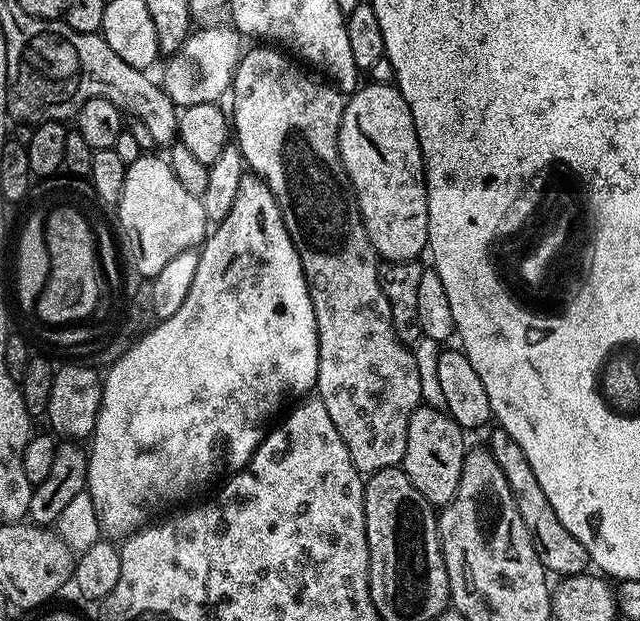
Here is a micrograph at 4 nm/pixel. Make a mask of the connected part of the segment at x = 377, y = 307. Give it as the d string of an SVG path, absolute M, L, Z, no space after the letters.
M275 46L259 47L263 48L251 48L247 53L244 51L238 57L234 67L233 91L229 96L229 99L231 98L229 116L233 121L233 136L239 145L246 167L250 171L252 168L255 171L252 173L262 180L263 183L267 184L271 193L275 195L275 201L279 203L283 221L291 235L291 241L295 243L295 249L301 258L301 266L307 279L307 289L311 291L315 325L319 331L318 397L325 402L325 408L329 410L329 418L333 418L333 426L337 426L337 434L341 434L341 438L353 458L353 466L360 474L370 474L380 472L386 468L394 468L403 463L411 415L424 403L423 376L419 373L419 364L415 361L414 354L399 341L400 329L397 327L394 317L391 316L391 302L386 293L383 292L381 268L380 265L375 265L377 253L374 242L371 240L371 235L367 231L366 225L363 224L363 215L359 212L359 202L355 198L355 189L352 188L351 179L347 177L347 171L344 170L343 163L341 162L339 127L343 122L345 96L344 93L335 87L334 83L328 82L326 79L323 79L324 81L314 80L310 76L312 73L298 59L288 55L286 51L280 50Z

